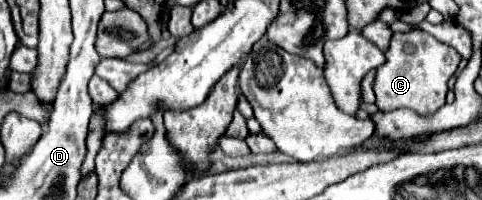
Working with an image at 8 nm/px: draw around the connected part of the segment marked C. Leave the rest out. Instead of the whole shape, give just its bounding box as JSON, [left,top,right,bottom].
[375,30,461,116]

